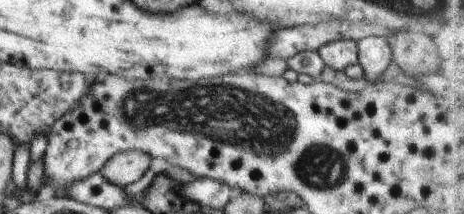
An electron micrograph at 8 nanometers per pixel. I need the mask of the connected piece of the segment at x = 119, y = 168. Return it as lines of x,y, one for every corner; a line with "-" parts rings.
127,150
113,155
100,169
102,176
111,183
127,187
139,181
153,163
152,157
139,150

